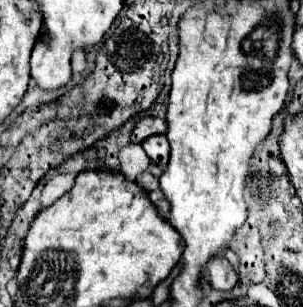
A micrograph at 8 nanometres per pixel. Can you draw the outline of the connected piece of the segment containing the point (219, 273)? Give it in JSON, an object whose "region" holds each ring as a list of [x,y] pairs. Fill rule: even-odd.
{"region":[[[222,256],[222,258],[214,258],[214,262],[210,266],[206,266],[208,270],[208,280],[210,280],[210,286],[214,290],[232,290],[236,284],[238,284],[238,276],[236,272],[232,270],[232,266],[228,264],[228,260]]]}

